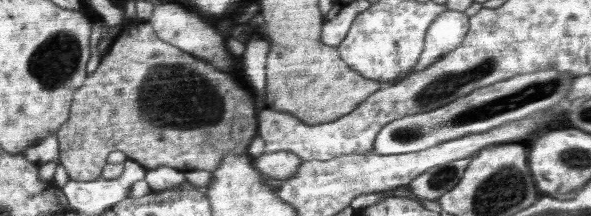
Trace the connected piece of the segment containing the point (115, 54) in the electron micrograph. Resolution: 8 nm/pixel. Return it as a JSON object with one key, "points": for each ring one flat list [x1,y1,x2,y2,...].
{"points":[[135,20,126,24,123,35,113,44,109,56,105,56,105,58,101,60,97,70,95,70,93,74,88,74,85,83,75,91,71,103,69,119,55,132,60,145,59,162,65,167,69,178,78,181,99,179,102,176,103,167,107,164,107,156,115,151,123,152,127,159,139,163,147,170,169,167,184,173,189,172,189,170,213,171,215,168,221,166,221,160,225,158,225,154,235,154,235,156,239,156,239,154,246,153,252,141,257,137,258,120,256,118,257,114,254,99,255,97,251,94,251,91,247,89,242,80,215,69,208,61,198,59,184,50,165,43,163,40,157,38,148,22,139,23]]}

